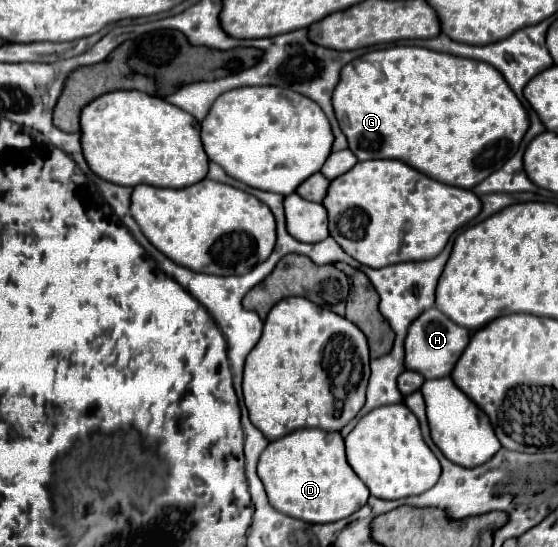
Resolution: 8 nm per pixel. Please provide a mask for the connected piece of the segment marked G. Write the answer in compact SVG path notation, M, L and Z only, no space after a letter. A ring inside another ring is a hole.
M397 45L357 57L341 69L341 81L333 91L331 103L349 149L359 161L397 159L435 181L453 187L457 185L461 189L473 189L491 175L491 171L503 167L503 163L515 155L525 131L529 129L523 105L495 67L425 47Z

